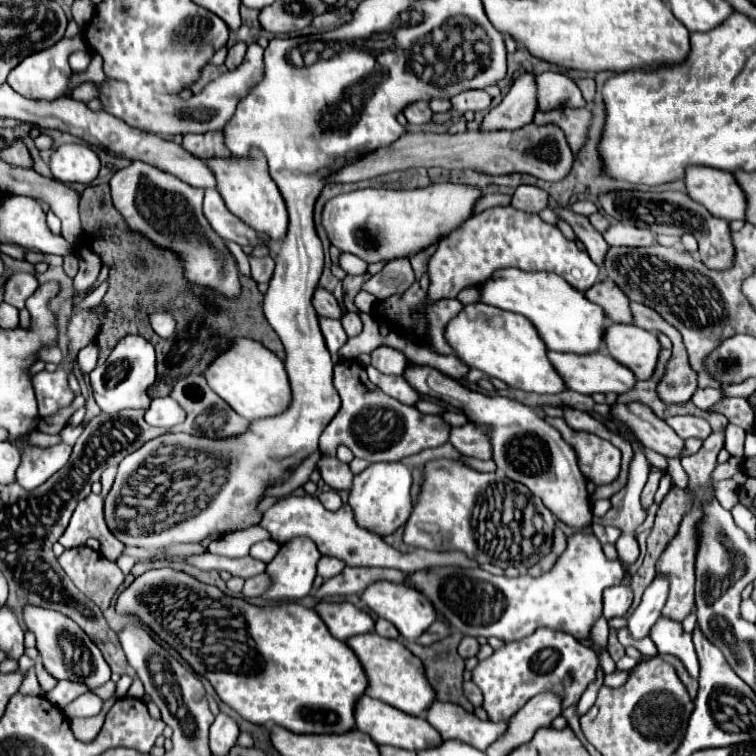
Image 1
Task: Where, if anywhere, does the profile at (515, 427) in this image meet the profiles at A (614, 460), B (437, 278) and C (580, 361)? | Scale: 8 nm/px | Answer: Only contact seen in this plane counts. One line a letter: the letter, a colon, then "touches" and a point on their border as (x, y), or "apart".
A: touches (567, 443)
B: apart
C: apart

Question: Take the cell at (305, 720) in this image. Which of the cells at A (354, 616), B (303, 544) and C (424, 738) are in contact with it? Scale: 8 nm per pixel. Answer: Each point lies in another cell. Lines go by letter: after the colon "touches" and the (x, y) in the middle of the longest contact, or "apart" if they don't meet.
A: touches (327, 627)
B: touches (283, 601)
C: touches (354, 709)

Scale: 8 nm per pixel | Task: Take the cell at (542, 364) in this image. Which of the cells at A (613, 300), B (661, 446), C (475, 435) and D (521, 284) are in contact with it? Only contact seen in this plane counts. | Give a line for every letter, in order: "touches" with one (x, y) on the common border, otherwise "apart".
A: apart
B: apart
C: apart
D: touches (520, 315)

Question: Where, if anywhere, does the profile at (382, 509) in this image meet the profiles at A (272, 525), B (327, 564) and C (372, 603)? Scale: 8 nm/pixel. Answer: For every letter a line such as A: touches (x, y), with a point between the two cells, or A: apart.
A: touches (362, 526)
B: apart
C: apart

